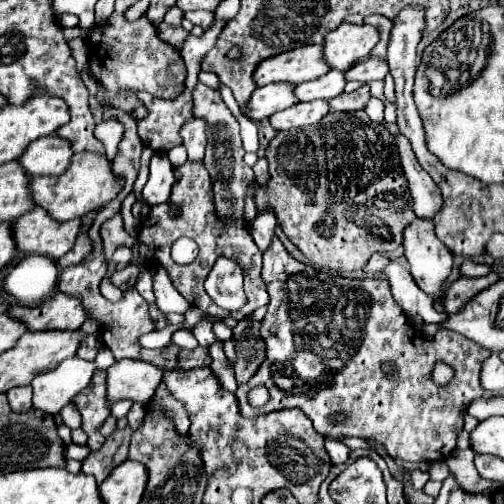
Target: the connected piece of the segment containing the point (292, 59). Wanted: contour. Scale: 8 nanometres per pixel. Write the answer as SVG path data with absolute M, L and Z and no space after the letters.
M305 45L259 63L259 67L255 69L255 83L257 87L275 81L303 83L313 81L327 71L329 65L325 65L325 53L321 53L321 45Z

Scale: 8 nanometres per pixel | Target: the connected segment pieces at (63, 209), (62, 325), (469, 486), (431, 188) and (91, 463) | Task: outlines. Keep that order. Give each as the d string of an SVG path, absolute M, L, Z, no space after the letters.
M81 151L81 153L73 155L71 165L63 175L33 177L29 189L31 189L33 201L39 207L43 207L53 219L69 221L69 219L75 219L75 217L83 217L91 211L103 209L109 201L113 201L119 195L123 185L125 185L125 179L113 173L111 161L105 155Z
M59 291L35 307L15 305L9 309L9 315L25 321L31 331L79 329L89 319L89 311L81 305L81 301L77 301L77 297L69 297Z
M455 449L445 461L461 489L465 489L469 493L490 495L497 489L498 484L477 477L477 471L473 467L473 457L475 457L475 453L471 449L465 449L465 451Z
M403 135L397 137L397 149L401 155L401 167L405 171L409 187L411 187L415 215L433 219L433 213L437 213L437 209L441 209L441 193L439 193L437 185L433 185L433 179L423 171L423 167L415 159L415 153L413 153L409 141Z
M127 425L125 429L117 429L97 453L91 453L85 461L83 461L83 473L93 475L97 479L97 483L101 485L103 479L111 473L111 469L115 469L117 465L121 465L127 459L129 453L129 439L131 439L133 429Z

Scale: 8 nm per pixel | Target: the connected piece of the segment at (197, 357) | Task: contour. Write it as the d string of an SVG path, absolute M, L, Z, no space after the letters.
M201 345L195 349L181 349L179 363L181 363L181 367L209 367L211 355L209 355L207 347L201 347Z

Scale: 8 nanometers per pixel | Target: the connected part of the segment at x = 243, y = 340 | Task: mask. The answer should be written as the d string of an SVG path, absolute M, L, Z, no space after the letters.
M245 315L233 327L233 341L237 349L237 361L233 363L233 371L239 385L249 381L265 361L265 343L259 335L259 329L261 321L255 321L251 315Z

